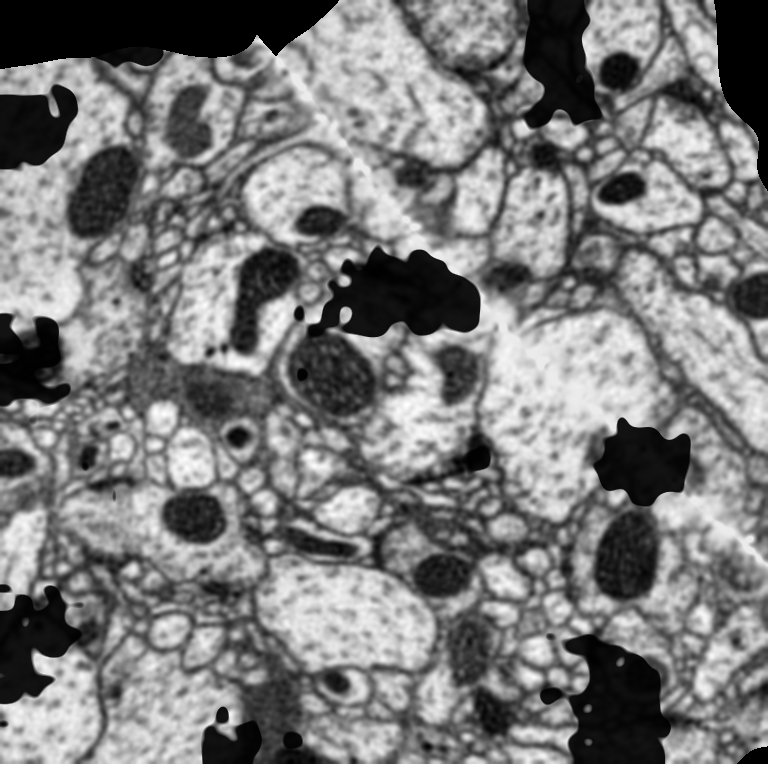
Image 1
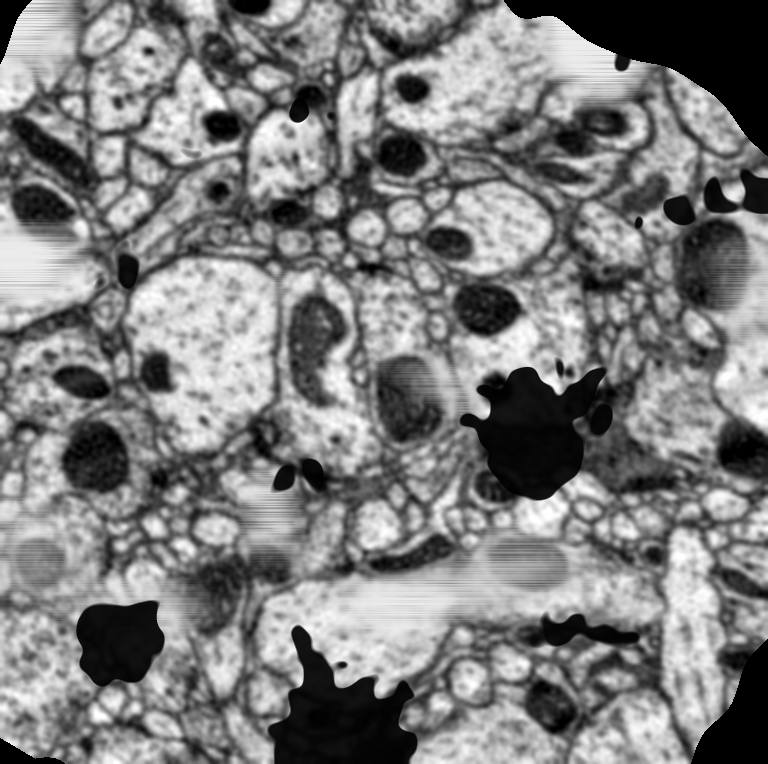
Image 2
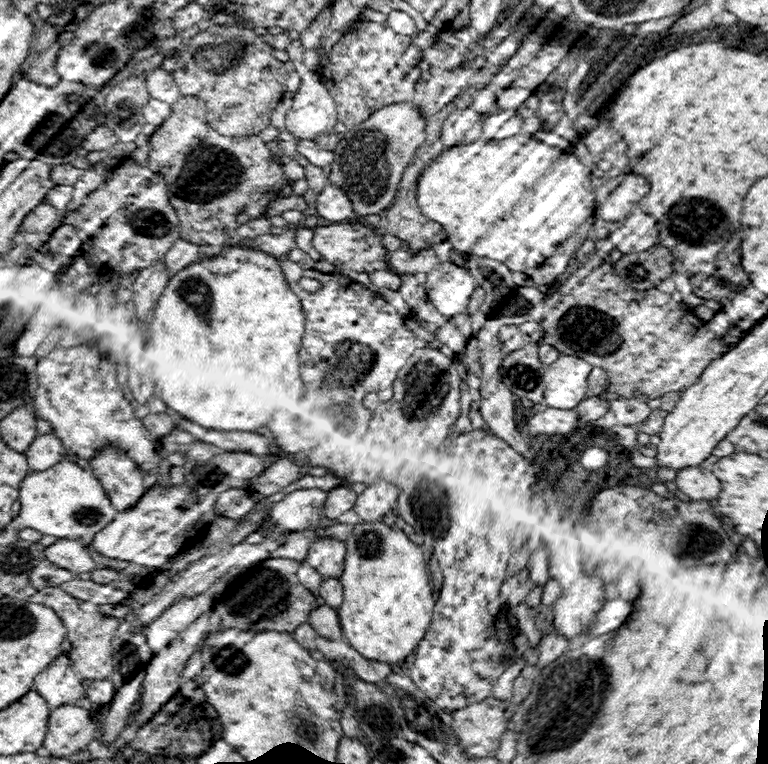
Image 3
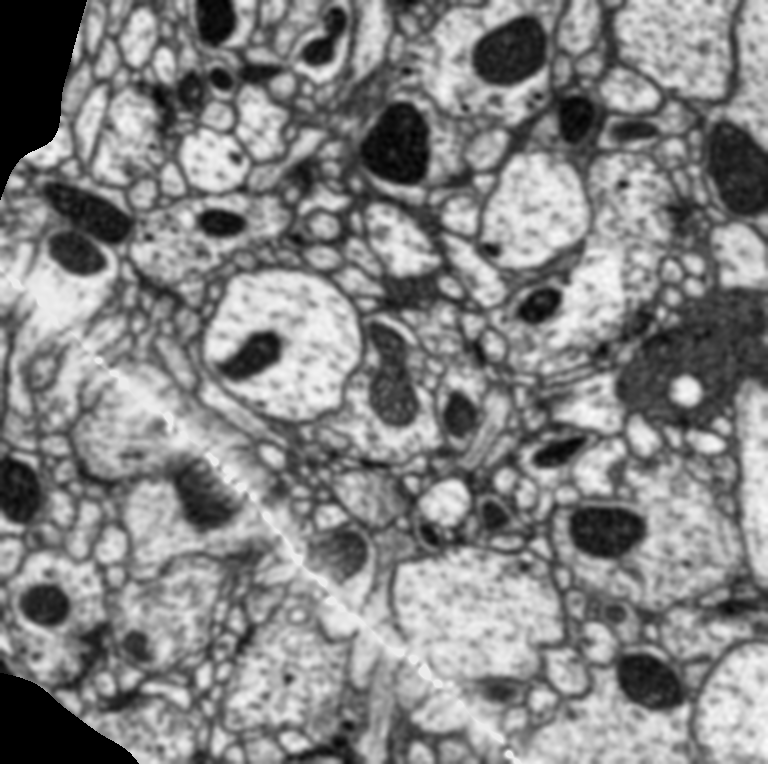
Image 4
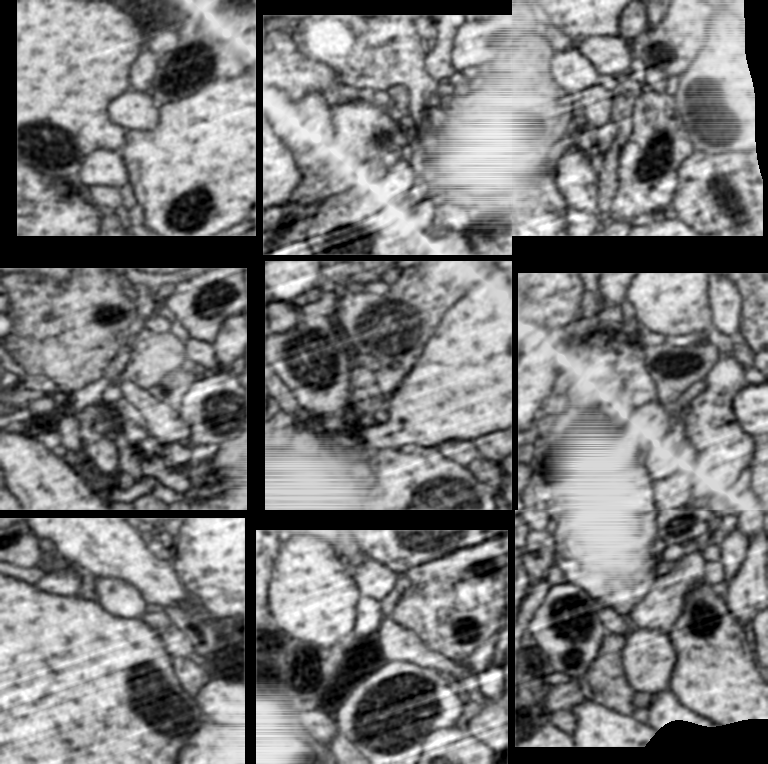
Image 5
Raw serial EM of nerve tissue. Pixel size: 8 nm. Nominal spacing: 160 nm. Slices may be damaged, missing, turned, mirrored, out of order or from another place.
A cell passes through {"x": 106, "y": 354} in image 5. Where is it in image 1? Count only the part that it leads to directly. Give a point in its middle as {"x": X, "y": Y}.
{"x": 199, "y": 535}

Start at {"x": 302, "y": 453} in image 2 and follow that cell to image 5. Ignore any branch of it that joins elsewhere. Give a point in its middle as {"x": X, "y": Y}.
{"x": 394, "y": 326}

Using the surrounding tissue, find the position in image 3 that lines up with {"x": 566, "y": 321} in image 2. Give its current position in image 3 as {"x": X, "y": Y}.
{"x": 486, "y": 543}

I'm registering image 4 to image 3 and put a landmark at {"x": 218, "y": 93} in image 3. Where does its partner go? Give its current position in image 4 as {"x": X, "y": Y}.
{"x": 159, "y": 601}

